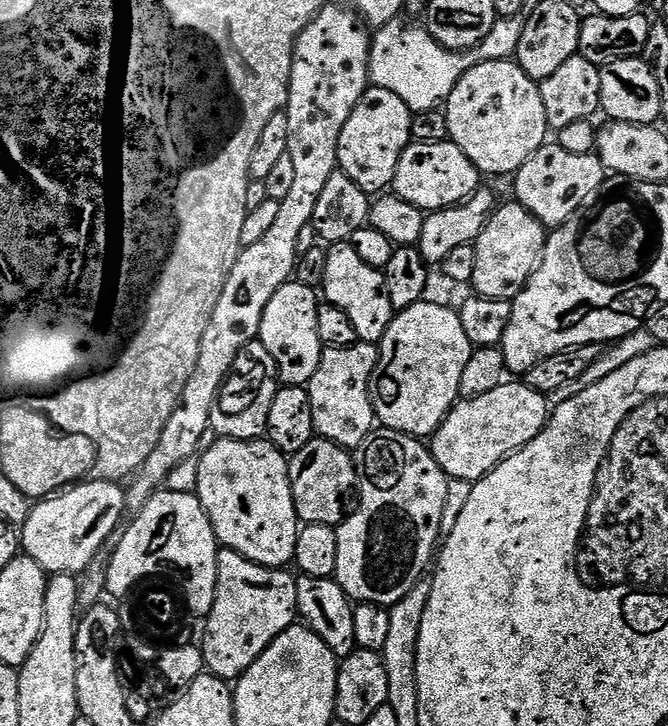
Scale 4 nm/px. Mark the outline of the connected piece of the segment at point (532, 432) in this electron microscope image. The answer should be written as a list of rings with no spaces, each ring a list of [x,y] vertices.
[[[509,382],[498,386],[498,390],[490,390],[490,394],[480,394],[478,398],[461,399],[450,411],[442,426],[430,437],[430,451],[444,471],[445,476],[456,480],[475,482],[489,476],[494,469],[508,456],[525,448],[548,424],[550,415],[549,397],[543,392],[534,390],[531,384]]]

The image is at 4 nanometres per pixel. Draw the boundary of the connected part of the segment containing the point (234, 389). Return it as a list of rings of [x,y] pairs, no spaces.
[[[253,342],[248,347],[242,349],[234,366],[229,370],[228,376],[224,379],[224,384],[220,388],[220,393],[216,396],[216,401],[210,414],[210,428],[217,437],[226,440],[258,440],[268,431],[268,419],[270,418],[270,406],[276,397],[278,387],[278,373],[274,358],[268,353],[263,344]]]

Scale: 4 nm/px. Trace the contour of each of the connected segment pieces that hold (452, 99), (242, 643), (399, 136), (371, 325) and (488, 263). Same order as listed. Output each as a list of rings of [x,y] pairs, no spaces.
[[[511,59],[486,61],[474,66],[454,86],[446,103],[448,117],[448,140],[458,145],[462,154],[470,160],[485,177],[511,177],[549,139],[550,129],[546,118],[546,106],[542,106],[542,94],[537,81],[532,80]]]
[[[221,547],[217,551],[216,557],[218,558],[218,578],[220,580],[216,584],[214,606],[206,617],[208,633],[204,636],[204,644],[202,643],[204,667],[211,675],[235,682],[244,675],[248,668],[263,657],[260,655],[291,626],[292,619],[294,621],[297,619],[296,585],[292,582],[272,584],[272,579],[278,576],[277,569],[263,568],[260,564],[250,562],[245,556],[229,548]]]
[[[369,87],[362,94],[358,106],[354,106],[346,126],[342,126],[336,151],[339,171],[346,173],[366,193],[380,194],[391,189],[398,162],[408,145],[413,143],[413,115],[397,94]]]
[[[348,242],[331,245],[327,253],[322,285],[323,299],[338,310],[342,310],[342,314],[346,314],[350,322],[354,322],[354,330],[358,330],[358,341],[379,345],[394,315],[383,271],[374,266],[366,266],[366,262],[358,258],[358,254]]]
[[[509,202],[501,203],[488,217],[488,225],[478,234],[475,242],[474,254],[474,278],[470,288],[475,295],[482,298],[494,298],[495,300],[512,301],[516,295],[528,285],[528,279],[534,274],[534,270],[540,264],[540,255],[544,252],[546,229],[543,224],[528,215],[519,204]]]

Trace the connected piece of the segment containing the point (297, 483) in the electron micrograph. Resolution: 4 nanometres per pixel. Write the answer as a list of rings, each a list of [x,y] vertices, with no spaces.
[[[314,438],[302,450],[291,453],[288,477],[292,483],[292,497],[296,518],[304,524],[339,526],[349,515],[348,503],[353,503],[358,492],[358,468],[349,449],[339,448],[334,442]]]

